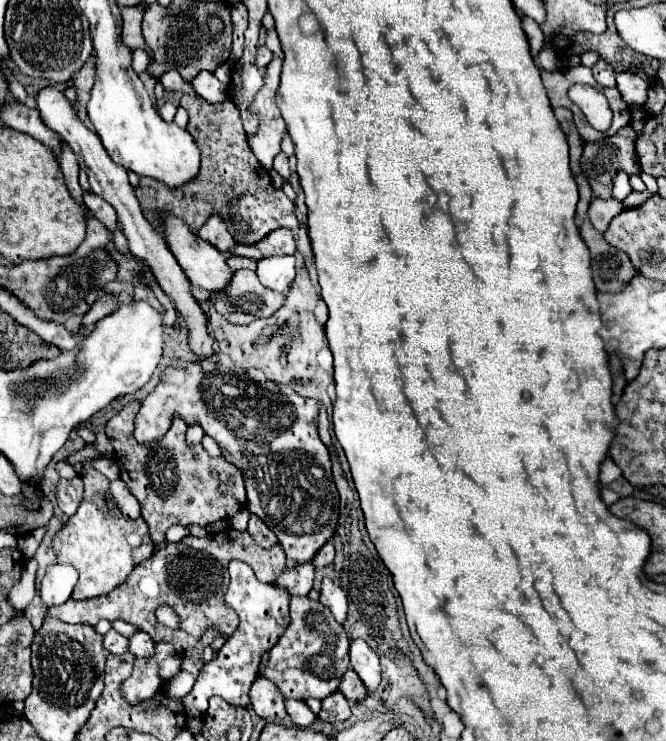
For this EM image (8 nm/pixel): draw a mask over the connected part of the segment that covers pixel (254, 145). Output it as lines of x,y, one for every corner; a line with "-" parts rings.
275,57
267,69
265,69
265,77
263,77
263,87
257,93
255,101
253,101
253,113
259,115
261,125
257,135
249,137
249,147
253,151
253,155
257,157
257,161
269,171
273,165
273,157
281,151
281,139
285,135
285,121
281,117
279,107
275,105
275,91
279,87
279,75
281,75
281,57

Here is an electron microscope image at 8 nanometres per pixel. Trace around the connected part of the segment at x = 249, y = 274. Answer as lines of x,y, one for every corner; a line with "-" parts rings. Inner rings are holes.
249,269
233,271
229,285
217,293
211,293
211,305
217,309
217,313
223,315
229,323
237,323
237,325
273,315
283,305
283,301
285,301
285,293
273,293
271,289
265,289
257,281
255,271
249,271

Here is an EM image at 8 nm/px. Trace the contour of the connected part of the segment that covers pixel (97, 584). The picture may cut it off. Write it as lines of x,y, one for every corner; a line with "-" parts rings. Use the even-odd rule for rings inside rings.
83,459
81,479
85,485
83,501
75,515
53,537
53,551
59,563
69,563
79,571
79,581
73,589
72,599
83,600
111,593
125,577
133,571
137,563
147,559
155,545
151,543
147,525
141,517
125,519
117,503
109,497
109,479
93,469
91,459

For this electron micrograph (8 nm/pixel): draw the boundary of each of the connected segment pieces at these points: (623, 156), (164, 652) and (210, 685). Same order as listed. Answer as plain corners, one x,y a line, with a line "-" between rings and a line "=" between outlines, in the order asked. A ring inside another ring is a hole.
627,125
619,129
613,137
597,143
585,143
581,155
581,169
587,177
593,197
611,197
613,177
619,169
627,175
639,175
639,167
633,161
635,155
635,133
=
159,643
155,647
155,655
150,661
146,661
143,667
143,661
133,663
131,677
123,683
123,695
131,705
137,705
141,701
153,699
159,689
161,689
161,679
159,679
159,663
167,657
183,657
170,644
=
233,560
229,563
230,583
225,601
229,607
233,607
239,615
239,627
237,631
225,641
225,645
215,653
215,657
201,667
199,677
193,685
193,691
185,697
185,713
191,717
199,717
207,709
209,697
217,695
229,701
231,705
247,707
249,705
249,689
253,681
259,677
259,663
265,651
269,651
277,637
283,635
283,631
289,625
289,599
291,595
277,587
275,584
263,584
259,582
247,563

